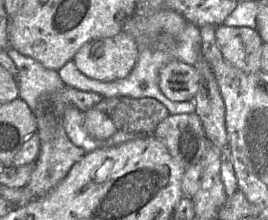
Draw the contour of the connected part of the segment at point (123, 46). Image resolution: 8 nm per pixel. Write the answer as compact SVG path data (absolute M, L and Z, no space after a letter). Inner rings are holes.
M122 31L113 37L87 42L75 54L77 69L90 79L111 82L127 77L138 60L138 46Z

